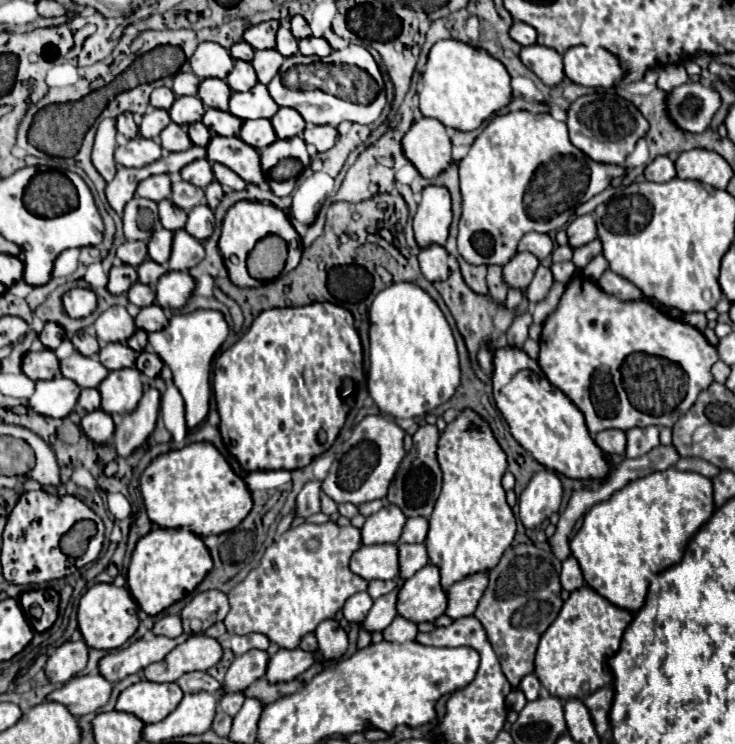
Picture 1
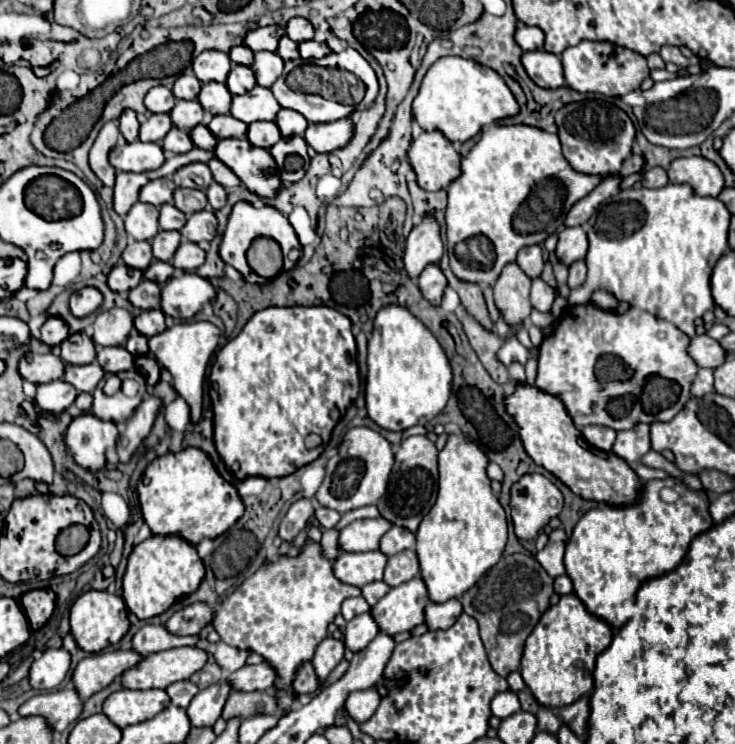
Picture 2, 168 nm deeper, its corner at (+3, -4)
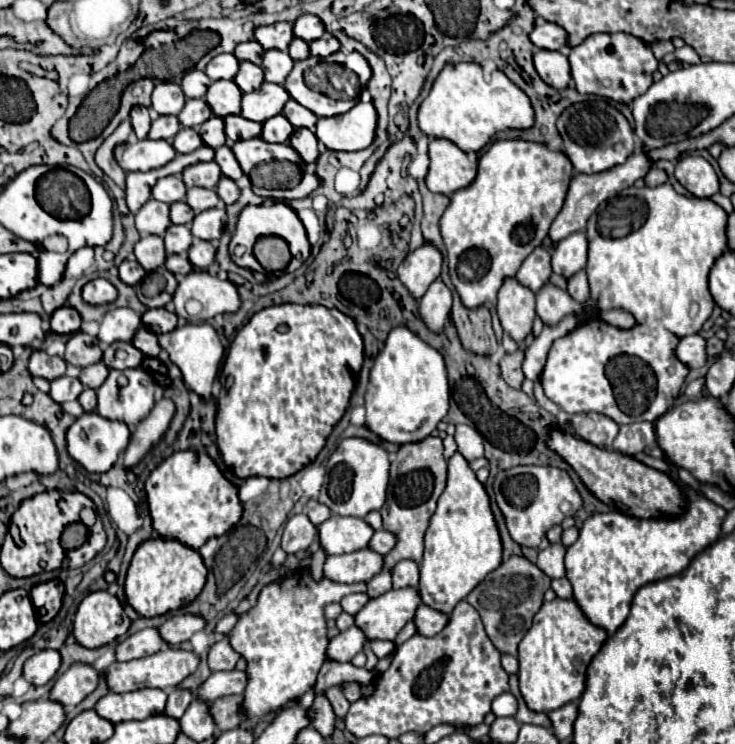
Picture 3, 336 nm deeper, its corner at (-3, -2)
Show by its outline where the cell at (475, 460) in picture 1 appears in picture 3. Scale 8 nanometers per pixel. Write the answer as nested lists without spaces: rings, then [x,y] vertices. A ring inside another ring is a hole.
[[[455,452],[449,458],[449,476],[445,492],[437,502],[437,510],[431,516],[425,532],[425,554],[421,560],[421,600],[445,614],[451,614],[457,602],[461,602],[491,570],[501,564],[501,536],[491,512],[491,500],[485,486],[477,480],[469,462]]]

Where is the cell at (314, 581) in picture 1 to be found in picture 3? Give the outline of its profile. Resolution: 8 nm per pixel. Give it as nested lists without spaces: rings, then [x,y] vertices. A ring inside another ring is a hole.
[[[299,568],[273,584],[261,588],[257,604],[239,614],[237,624],[227,634],[231,648],[247,660],[247,688],[243,708],[253,724],[267,712],[281,710],[289,700],[299,700],[315,686],[317,672],[327,660],[327,622],[325,606],[341,602],[351,592],[365,592],[367,584],[339,584],[329,578],[315,580],[309,568]]]

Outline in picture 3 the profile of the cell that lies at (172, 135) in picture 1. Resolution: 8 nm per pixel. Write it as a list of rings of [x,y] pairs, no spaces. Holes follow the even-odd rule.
[[[181,128],[179,134],[175,134],[175,138],[173,138],[173,148],[177,152],[181,152],[181,154],[193,152],[193,150],[197,150],[201,146],[203,146],[203,140],[197,134],[197,130],[193,130],[193,128]]]

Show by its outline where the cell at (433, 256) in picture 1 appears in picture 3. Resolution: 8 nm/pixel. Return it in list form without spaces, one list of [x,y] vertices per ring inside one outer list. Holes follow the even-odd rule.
[[[437,278],[419,298],[419,314],[433,332],[441,332],[451,312],[451,290]]]

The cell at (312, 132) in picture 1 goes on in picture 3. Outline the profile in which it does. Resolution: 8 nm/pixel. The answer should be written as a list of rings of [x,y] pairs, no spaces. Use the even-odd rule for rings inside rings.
[[[357,102],[357,106],[345,114],[319,118],[315,136],[329,150],[363,150],[373,142],[375,126],[377,112],[373,104]]]

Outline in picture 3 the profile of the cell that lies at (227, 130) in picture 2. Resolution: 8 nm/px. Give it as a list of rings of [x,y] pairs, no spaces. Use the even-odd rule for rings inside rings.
[[[231,116],[231,118],[223,118],[225,122],[225,134],[227,134],[227,146],[233,146],[237,140],[247,140],[247,138],[255,138],[261,134],[261,124],[247,120],[243,116]]]

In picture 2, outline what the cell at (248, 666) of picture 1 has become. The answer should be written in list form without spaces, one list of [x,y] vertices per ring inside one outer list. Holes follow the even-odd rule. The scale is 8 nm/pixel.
[[[217,682],[205,690],[199,690],[191,700],[191,704],[187,706],[187,716],[191,726],[195,728],[213,726],[221,716],[221,708],[225,706],[229,692],[231,688],[225,682]]]

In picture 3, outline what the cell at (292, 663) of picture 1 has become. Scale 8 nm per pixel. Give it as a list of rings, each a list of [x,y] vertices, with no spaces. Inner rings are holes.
[[[241,670],[213,672],[199,688],[199,698],[205,702],[213,702],[221,696],[243,694],[245,686],[247,686],[247,672],[241,672]]]

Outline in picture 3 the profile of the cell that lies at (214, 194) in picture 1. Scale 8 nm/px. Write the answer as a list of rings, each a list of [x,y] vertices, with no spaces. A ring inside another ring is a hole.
[[[221,178],[217,184],[217,194],[225,204],[233,204],[239,198],[239,188],[231,178]]]

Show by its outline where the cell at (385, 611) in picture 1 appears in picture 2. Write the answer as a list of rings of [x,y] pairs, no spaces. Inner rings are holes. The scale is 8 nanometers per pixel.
[[[365,612],[361,616],[355,616],[353,620],[347,622],[345,626],[345,648],[349,648],[351,652],[361,652],[375,636],[377,636],[379,628],[377,628],[377,622],[373,620],[371,612]]]

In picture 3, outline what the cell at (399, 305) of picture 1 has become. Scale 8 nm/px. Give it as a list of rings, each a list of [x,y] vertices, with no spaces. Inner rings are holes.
[[[407,326],[391,328],[383,350],[375,358],[375,366],[371,370],[371,378],[367,384],[365,394],[365,408],[367,408],[367,428],[373,430],[387,442],[419,442],[429,436],[435,426],[445,418],[449,412],[449,384],[447,384],[447,368],[441,352],[425,344],[413,330]]]

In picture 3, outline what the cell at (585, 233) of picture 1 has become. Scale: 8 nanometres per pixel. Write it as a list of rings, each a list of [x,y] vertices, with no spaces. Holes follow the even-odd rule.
[[[575,232],[563,238],[551,258],[553,272],[571,278],[575,272],[583,270],[587,264],[587,236],[585,232]]]

